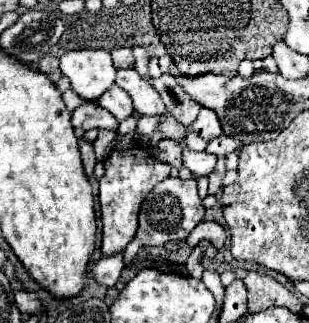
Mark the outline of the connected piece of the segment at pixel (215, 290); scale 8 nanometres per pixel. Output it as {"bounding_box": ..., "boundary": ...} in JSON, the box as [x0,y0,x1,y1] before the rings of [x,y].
{"bounding_box":[203,271,225,307],"boundary":[[[203,271],[203,283],[205,283],[205,287],[213,293],[217,305],[221,307],[221,305],[223,305],[223,293],[225,293],[225,287],[223,287],[221,281],[219,281],[219,273]]]}

